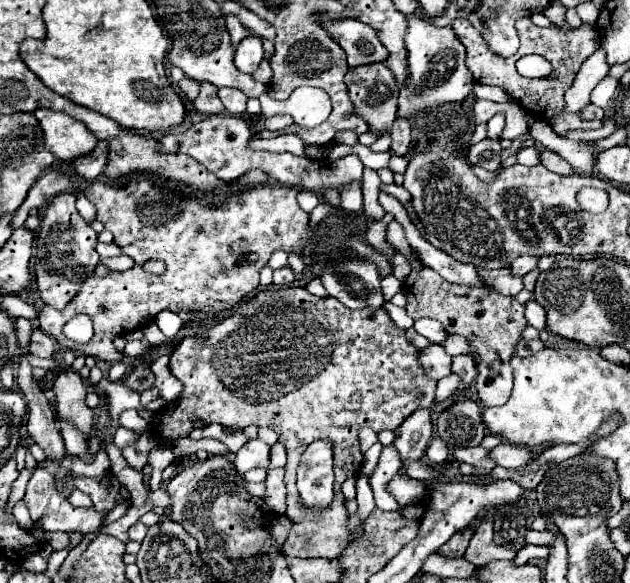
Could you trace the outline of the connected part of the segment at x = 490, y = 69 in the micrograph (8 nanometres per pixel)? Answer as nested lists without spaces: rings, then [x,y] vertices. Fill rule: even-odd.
[[[523,17],[517,21],[517,29],[519,29],[519,39],[521,39],[521,47],[519,51],[505,59],[505,57],[499,57],[495,55],[487,41],[479,35],[479,31],[467,21],[467,19],[459,19],[459,21],[453,21],[451,25],[459,37],[459,41],[465,45],[467,49],[467,67],[469,71],[473,73],[475,81],[477,83],[485,83],[485,85],[497,85],[501,89],[505,89],[509,93],[509,97],[523,105],[535,119],[541,119],[541,121],[547,121],[551,125],[551,129],[555,133],[565,133],[569,129],[597,129],[599,127],[599,121],[585,121],[581,119],[579,113],[567,113],[565,111],[565,91],[571,87],[581,63],[595,51],[595,27],[593,25],[587,25],[583,23],[579,29],[575,31],[561,31],[557,27],[537,27],[531,17]],[[525,55],[543,55],[545,59],[551,61],[553,65],[553,75],[549,79],[527,79],[527,77],[521,77],[515,69],[515,63],[519,57],[525,57]]]

